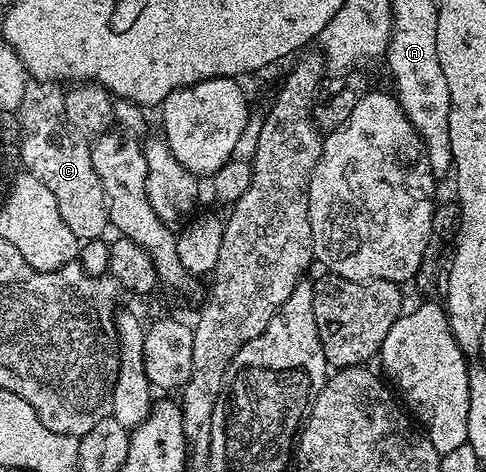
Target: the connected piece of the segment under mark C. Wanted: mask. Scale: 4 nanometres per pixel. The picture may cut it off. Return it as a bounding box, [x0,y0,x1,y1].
[20,82,110,242]

